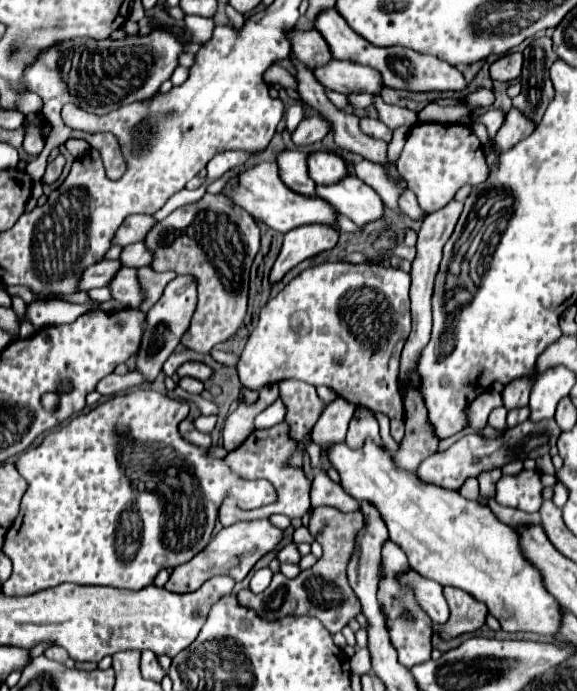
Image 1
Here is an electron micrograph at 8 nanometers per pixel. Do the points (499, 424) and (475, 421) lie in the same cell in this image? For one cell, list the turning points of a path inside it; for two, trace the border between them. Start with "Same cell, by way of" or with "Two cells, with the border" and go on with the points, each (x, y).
Two cells, with the border (488, 424), (490, 413), (494, 409), (503, 406)

